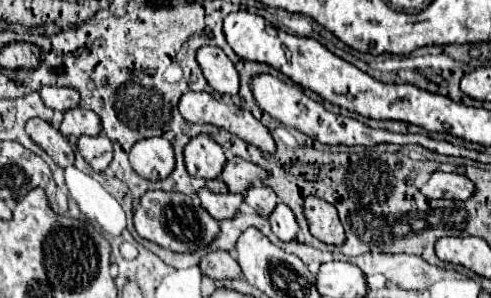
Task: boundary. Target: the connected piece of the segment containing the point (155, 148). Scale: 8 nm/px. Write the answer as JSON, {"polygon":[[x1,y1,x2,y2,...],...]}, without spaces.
{"polygon":[[149,137,135,143,131,147,129,161,135,173,153,181,165,179,175,167,173,147,163,137]]}

